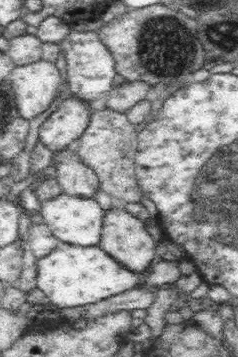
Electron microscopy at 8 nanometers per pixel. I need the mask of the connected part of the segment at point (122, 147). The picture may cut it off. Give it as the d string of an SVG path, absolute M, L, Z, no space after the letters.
M110 109L92 111L88 127L74 145L76 153L99 177L100 187L117 198L131 198L133 202L133 142L137 132L128 118Z

